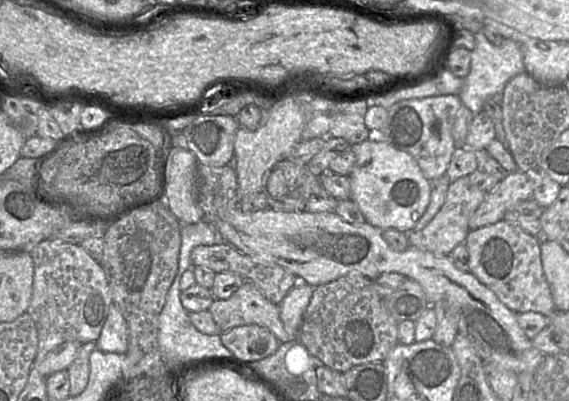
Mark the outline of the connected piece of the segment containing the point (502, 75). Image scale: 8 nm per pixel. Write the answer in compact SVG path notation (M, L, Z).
M480 31L475 33L474 37L475 48L471 51L470 72L463 79L464 84L459 92L462 105L473 115L484 110L484 102L487 98L499 97L505 85L513 77L525 72L523 53L517 42L504 38L500 45L495 45Z

